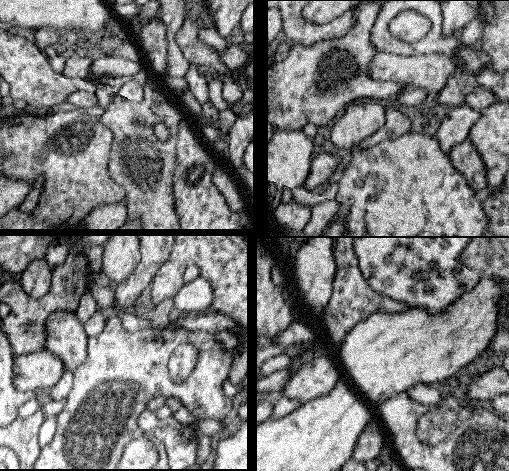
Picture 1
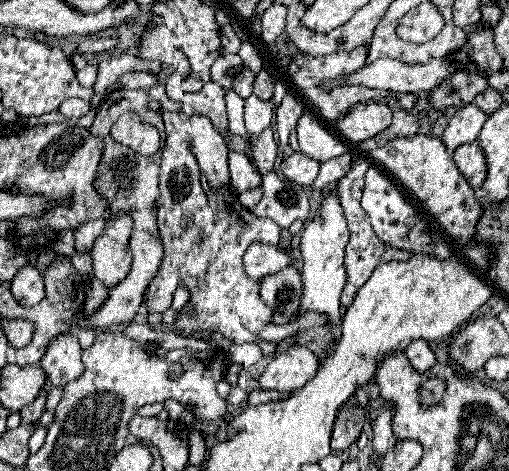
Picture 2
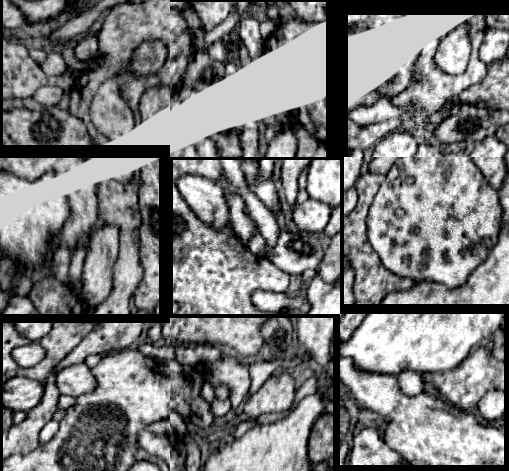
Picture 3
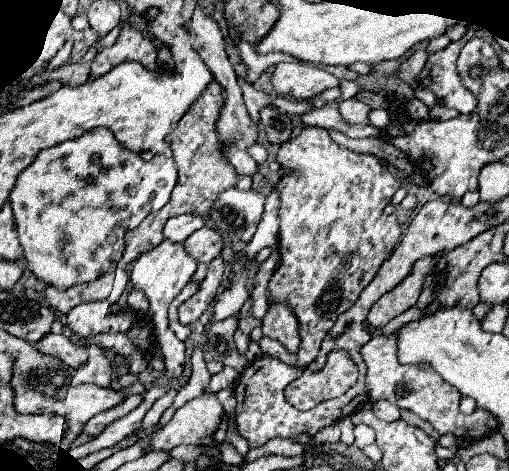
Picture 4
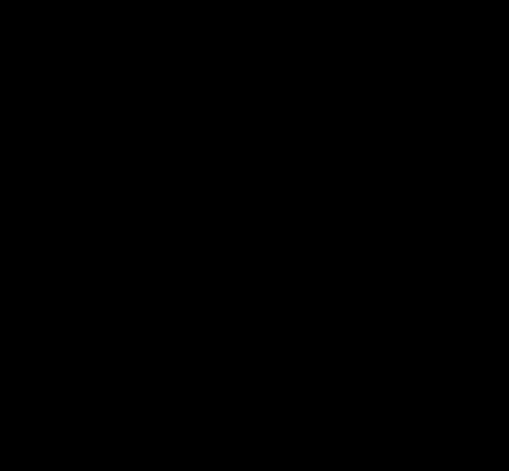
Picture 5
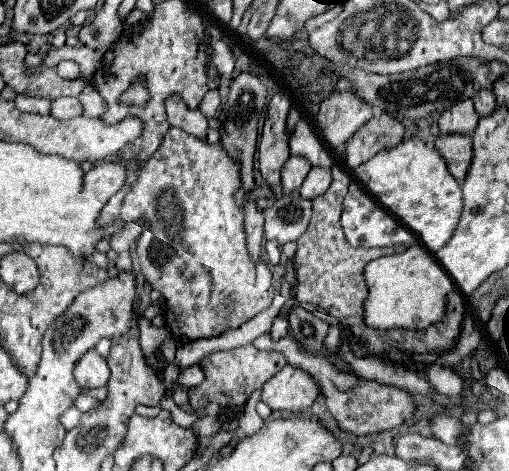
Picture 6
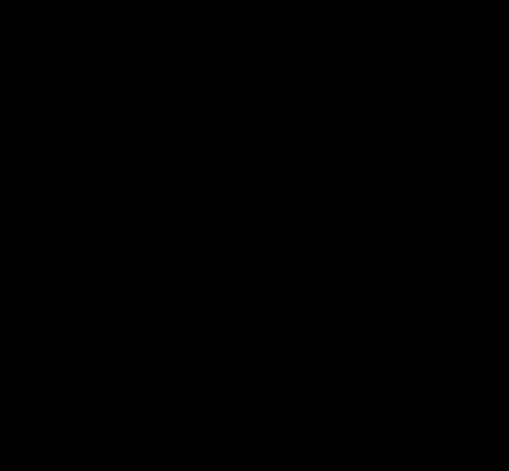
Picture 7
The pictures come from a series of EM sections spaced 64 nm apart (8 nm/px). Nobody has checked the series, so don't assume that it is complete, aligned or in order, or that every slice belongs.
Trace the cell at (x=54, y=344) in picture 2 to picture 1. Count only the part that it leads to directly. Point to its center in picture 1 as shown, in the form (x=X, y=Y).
(x=65, y=337)

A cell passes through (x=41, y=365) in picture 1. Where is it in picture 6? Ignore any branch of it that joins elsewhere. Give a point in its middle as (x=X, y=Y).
(x=6, y=382)

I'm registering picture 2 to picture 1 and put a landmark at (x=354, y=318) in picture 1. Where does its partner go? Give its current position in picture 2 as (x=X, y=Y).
(x=366, y=270)

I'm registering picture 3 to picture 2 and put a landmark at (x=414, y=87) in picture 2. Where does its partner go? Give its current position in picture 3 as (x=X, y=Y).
(x=438, y=120)

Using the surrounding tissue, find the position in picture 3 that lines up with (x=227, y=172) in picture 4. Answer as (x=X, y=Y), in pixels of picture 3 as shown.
(x=329, y=281)

